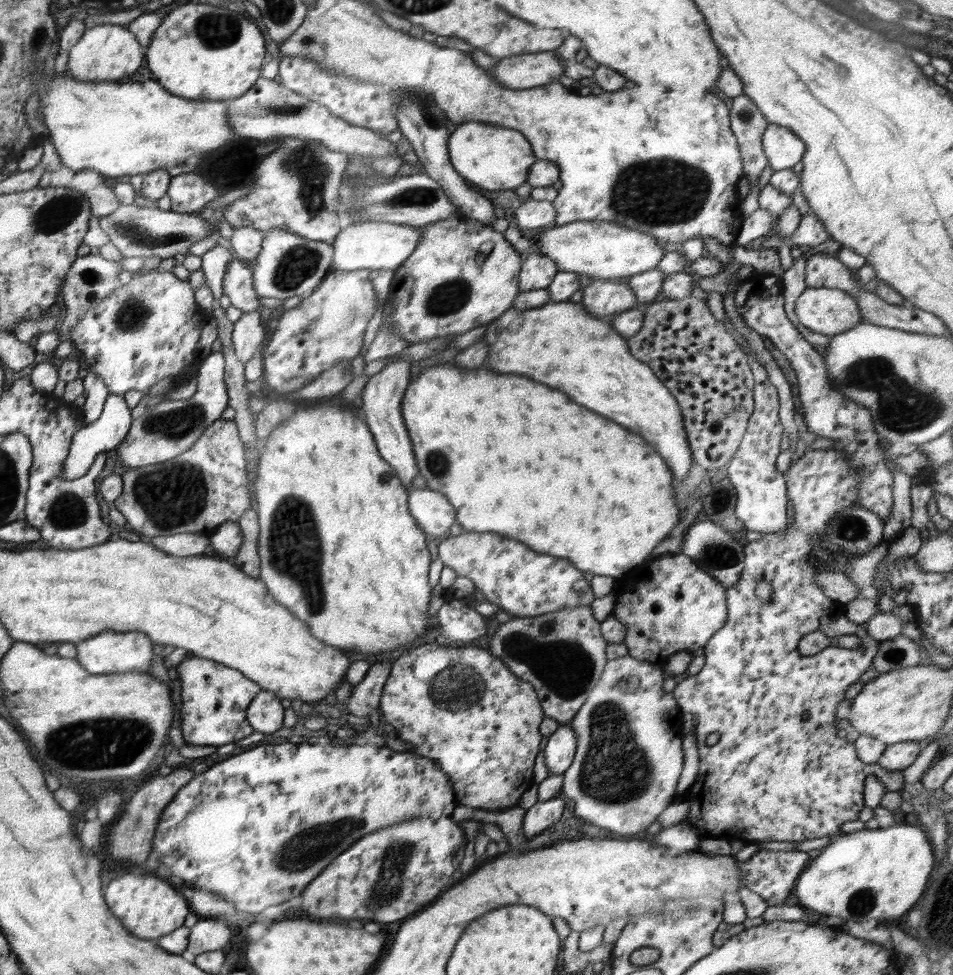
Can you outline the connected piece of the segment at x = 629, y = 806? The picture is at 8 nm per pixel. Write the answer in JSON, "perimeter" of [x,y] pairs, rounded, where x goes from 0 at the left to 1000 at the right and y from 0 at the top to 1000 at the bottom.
{"perimeter":[[[658,671],[638,677],[630,697],[618,710],[597,746],[604,752],[605,768],[600,785],[591,793],[589,815],[602,821],[602,835],[648,855],[672,855],[688,843],[695,832],[711,821],[709,806],[718,787],[716,730],[695,703],[695,684]]]}

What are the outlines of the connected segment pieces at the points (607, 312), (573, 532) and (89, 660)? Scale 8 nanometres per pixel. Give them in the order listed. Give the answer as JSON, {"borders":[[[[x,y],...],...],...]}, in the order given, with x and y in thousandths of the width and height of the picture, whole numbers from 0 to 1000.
{"borders":[[[[622,284],[623,288],[612,296],[610,312],[613,314],[615,320],[625,326],[633,326],[634,324],[651,323],[665,315],[668,308],[666,301],[659,291],[655,289],[646,289],[645,286],[630,286]]],[[[470,372],[455,373],[444,377],[435,391],[426,399],[421,414],[422,429],[433,455],[433,463],[446,496],[456,504],[463,505],[477,521],[478,536],[491,546],[519,546],[531,549],[556,560],[560,566],[579,568],[584,572],[596,572],[600,581],[607,585],[621,587],[623,590],[641,591],[651,595],[662,594],[662,584],[680,574],[680,569],[693,558],[711,537],[714,522],[707,514],[706,486],[697,471],[671,445],[659,443],[651,435],[604,414],[594,412],[594,406],[588,400],[579,400],[571,394],[558,392],[550,386],[531,384],[523,386],[514,379],[495,379],[487,382],[478,374]]],[[[113,646],[97,654],[80,659],[79,676],[97,691],[115,691],[116,689],[155,689],[159,681],[159,663],[154,650],[149,648],[120,648]]]]}

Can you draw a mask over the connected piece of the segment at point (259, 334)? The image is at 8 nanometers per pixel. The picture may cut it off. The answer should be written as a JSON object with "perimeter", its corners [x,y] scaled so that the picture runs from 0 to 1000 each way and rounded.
{"perimeter":[[[254,321],[250,330],[246,332],[242,343],[243,356],[247,358],[247,365],[252,373],[257,374],[277,355],[278,331],[273,330],[273,321]]]}

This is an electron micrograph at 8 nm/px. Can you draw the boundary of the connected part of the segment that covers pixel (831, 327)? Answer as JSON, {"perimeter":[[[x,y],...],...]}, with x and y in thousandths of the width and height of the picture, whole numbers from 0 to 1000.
{"perimeter":[[[847,294],[834,314],[835,324],[844,335],[869,346],[906,330],[899,310],[877,295]]]}

